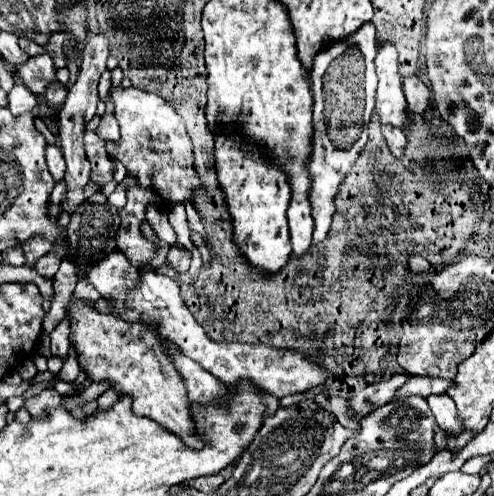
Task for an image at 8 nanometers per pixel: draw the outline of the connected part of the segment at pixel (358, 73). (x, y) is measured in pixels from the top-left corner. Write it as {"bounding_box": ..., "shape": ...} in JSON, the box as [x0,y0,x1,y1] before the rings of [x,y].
{"bounding_box":[305,21,377,243],"shape":[[[371,21],[365,27],[359,27],[355,35],[341,39],[339,43],[327,43],[319,55],[313,59],[313,67],[309,71],[311,91],[313,91],[313,151],[305,163],[307,173],[311,177],[309,203],[313,209],[313,243],[321,243],[331,227],[331,219],[335,213],[335,197],[339,193],[339,185],[345,181],[349,169],[359,159],[365,143],[369,141],[369,117],[375,107],[375,59],[377,53],[377,37],[375,25]]]}

